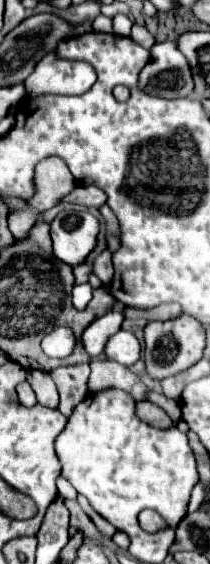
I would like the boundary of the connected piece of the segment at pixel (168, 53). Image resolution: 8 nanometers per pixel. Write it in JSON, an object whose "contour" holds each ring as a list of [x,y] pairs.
{"contour":[[[166,40],[160,44],[154,44],[150,50],[150,62],[140,72],[140,88],[148,94],[160,96],[160,98],[186,98],[194,92],[194,80],[190,72],[190,64],[186,56],[178,50],[176,40]]]}

